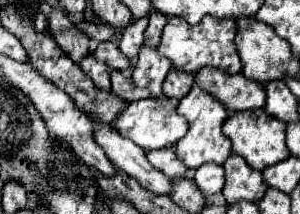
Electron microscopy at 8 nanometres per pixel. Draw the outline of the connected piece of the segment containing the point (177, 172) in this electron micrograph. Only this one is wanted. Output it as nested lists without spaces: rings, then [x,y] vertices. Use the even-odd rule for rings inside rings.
[[[158,149],[158,151],[150,151],[150,153],[148,153],[148,161],[150,161],[156,169],[160,169],[166,177],[170,177],[170,179],[186,177],[188,167],[176,157],[174,149]]]

